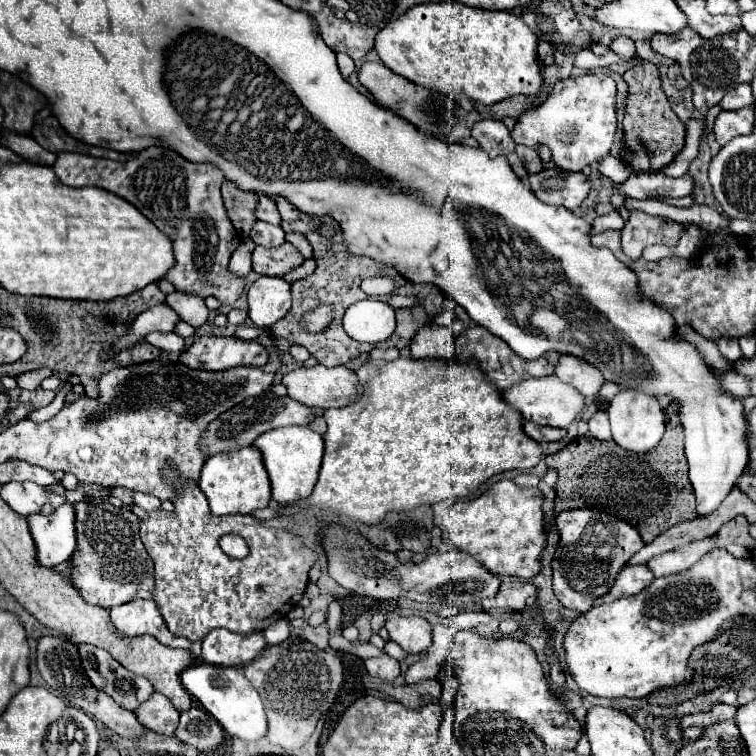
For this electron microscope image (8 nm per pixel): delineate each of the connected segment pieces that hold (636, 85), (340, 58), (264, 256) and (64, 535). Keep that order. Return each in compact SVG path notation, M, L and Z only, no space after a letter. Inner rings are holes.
M643 61L633 67L633 71L625 73L625 81L629 83L625 119L623 119L623 143L629 147L629 163L631 169L637 171L661 171L669 165L679 149L685 143L685 125L673 113L663 89L659 71L653 63ZM633 81L633 83L631 83Z
M337 53L337 65L339 65L339 71L345 79L355 71L355 61L345 53Z
M287 241L275 249L255 247L255 251L253 251L253 271L259 275L281 277L287 271L303 265L303 261L305 261L305 257L297 251L297 247Z
M65 501L49 515L31 515L29 525L41 565L55 567L73 555L77 547L73 503Z

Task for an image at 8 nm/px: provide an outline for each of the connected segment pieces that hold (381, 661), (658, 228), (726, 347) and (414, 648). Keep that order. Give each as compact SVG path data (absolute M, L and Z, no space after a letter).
M383 653L381 657L375 657L375 659L365 659L365 669L369 675L379 677L387 683L393 681L395 677L399 677L399 661L387 653Z
M629 211L629 219L621 229L621 247L629 257L641 257L643 249L655 243L677 247L683 227L667 217L653 217L643 211Z
M717 339L715 341L721 355L727 357L729 361L737 361L741 357L741 349L739 349L739 343L735 339Z
M395 615L385 623L391 641L407 653L423 653L431 647L431 623L417 615Z

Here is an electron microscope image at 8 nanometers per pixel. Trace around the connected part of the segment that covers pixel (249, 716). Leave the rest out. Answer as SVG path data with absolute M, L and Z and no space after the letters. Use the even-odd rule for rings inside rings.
M195 665L189 667L183 675L185 689L201 701L201 705L221 723L221 727L231 735L245 741L257 741L267 735L267 717L261 703L259 693L251 683L247 683L247 677L237 667L221 667L221 665Z

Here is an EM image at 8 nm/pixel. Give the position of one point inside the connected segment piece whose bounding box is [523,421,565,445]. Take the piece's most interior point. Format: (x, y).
(542, 435)

